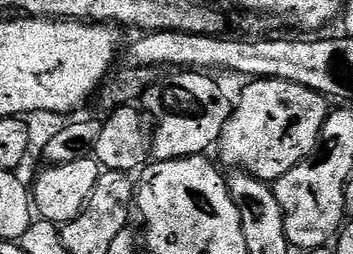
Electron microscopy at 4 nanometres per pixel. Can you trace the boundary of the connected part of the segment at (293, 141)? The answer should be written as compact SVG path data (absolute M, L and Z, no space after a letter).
M252 80L245 84L248 85L245 86L240 101L235 101L232 117L226 122L218 141L219 163L229 164L229 169L243 170L259 180L274 182L316 151L321 143L320 131L330 111L329 101L319 92L285 80Z

